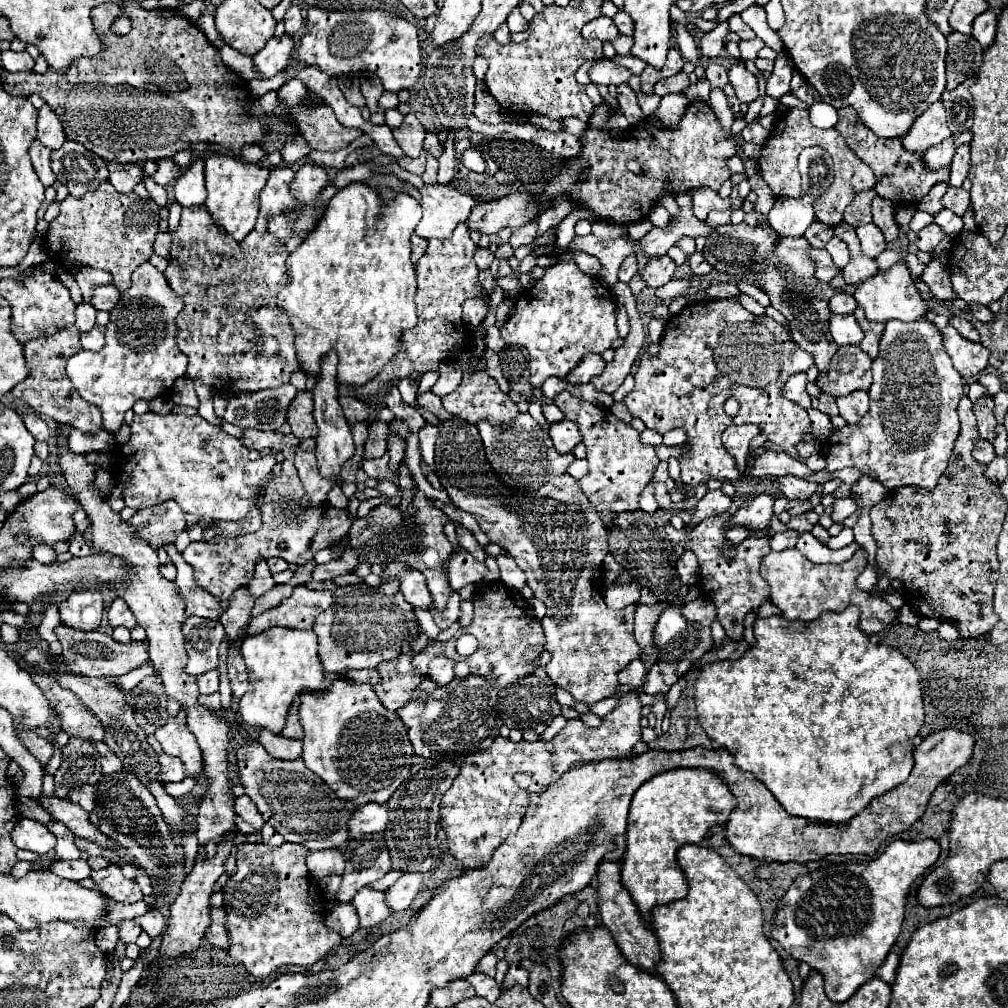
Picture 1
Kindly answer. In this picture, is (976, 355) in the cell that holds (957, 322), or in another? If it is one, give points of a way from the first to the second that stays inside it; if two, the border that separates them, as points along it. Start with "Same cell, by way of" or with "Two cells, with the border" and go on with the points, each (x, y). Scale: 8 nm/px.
Two cells, with the border (950, 324), (965, 339), (974, 342), (980, 342)

